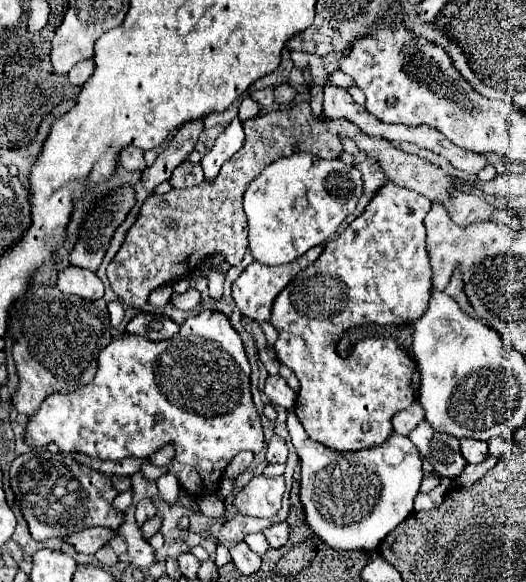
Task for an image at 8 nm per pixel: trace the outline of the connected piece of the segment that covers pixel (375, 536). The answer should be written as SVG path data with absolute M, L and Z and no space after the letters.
M292 409L288 410L286 424L291 442L301 459L301 503L305 507L307 523L325 543L329 543L329 547L373 551L399 523L413 513L413 499L419 493L423 471L419 453L407 451L407 439L403 435L393 432L379 447L355 453L339 453L327 451L327 447L313 443Z

